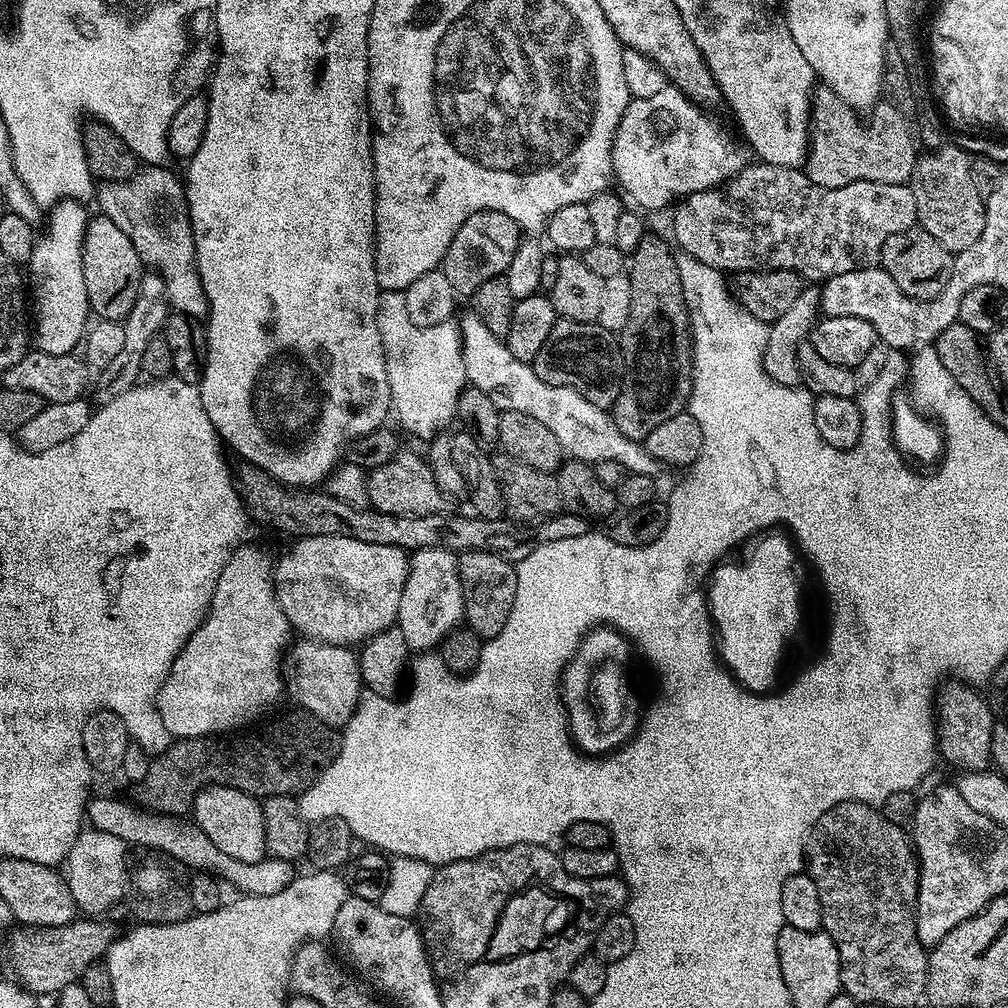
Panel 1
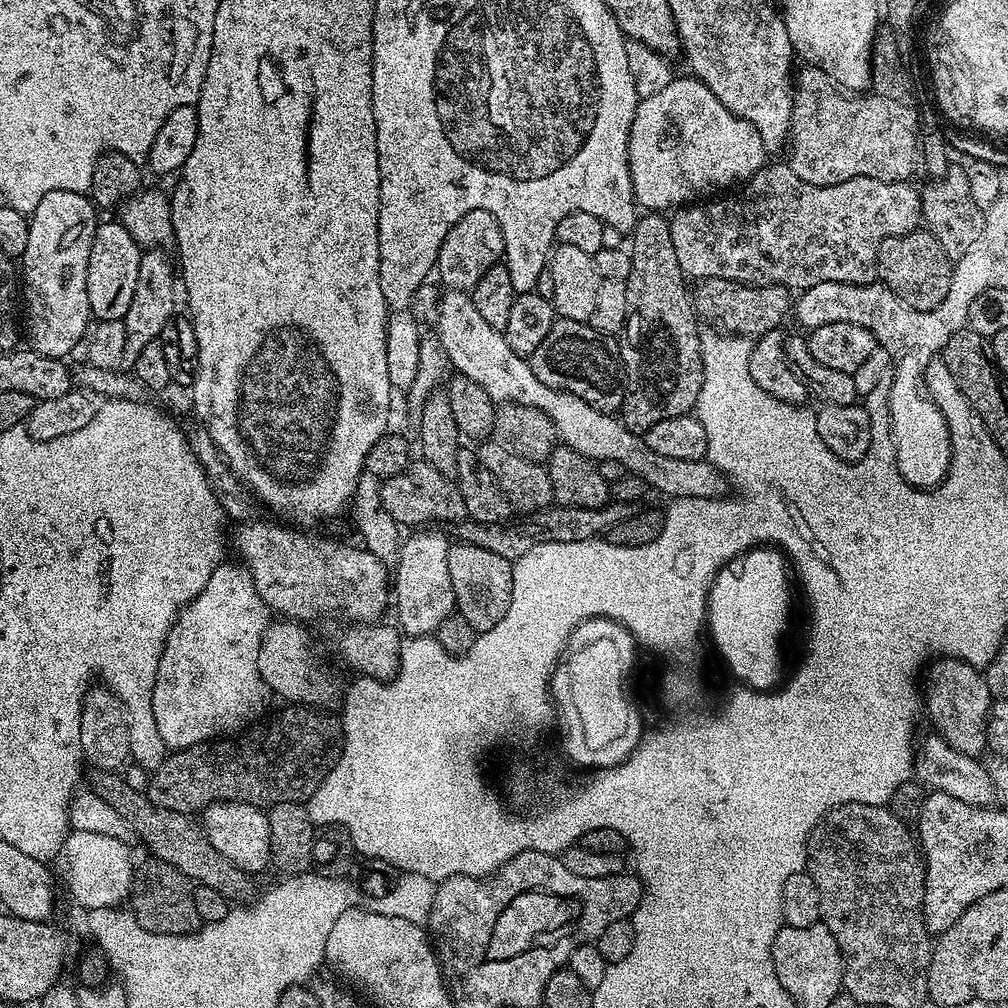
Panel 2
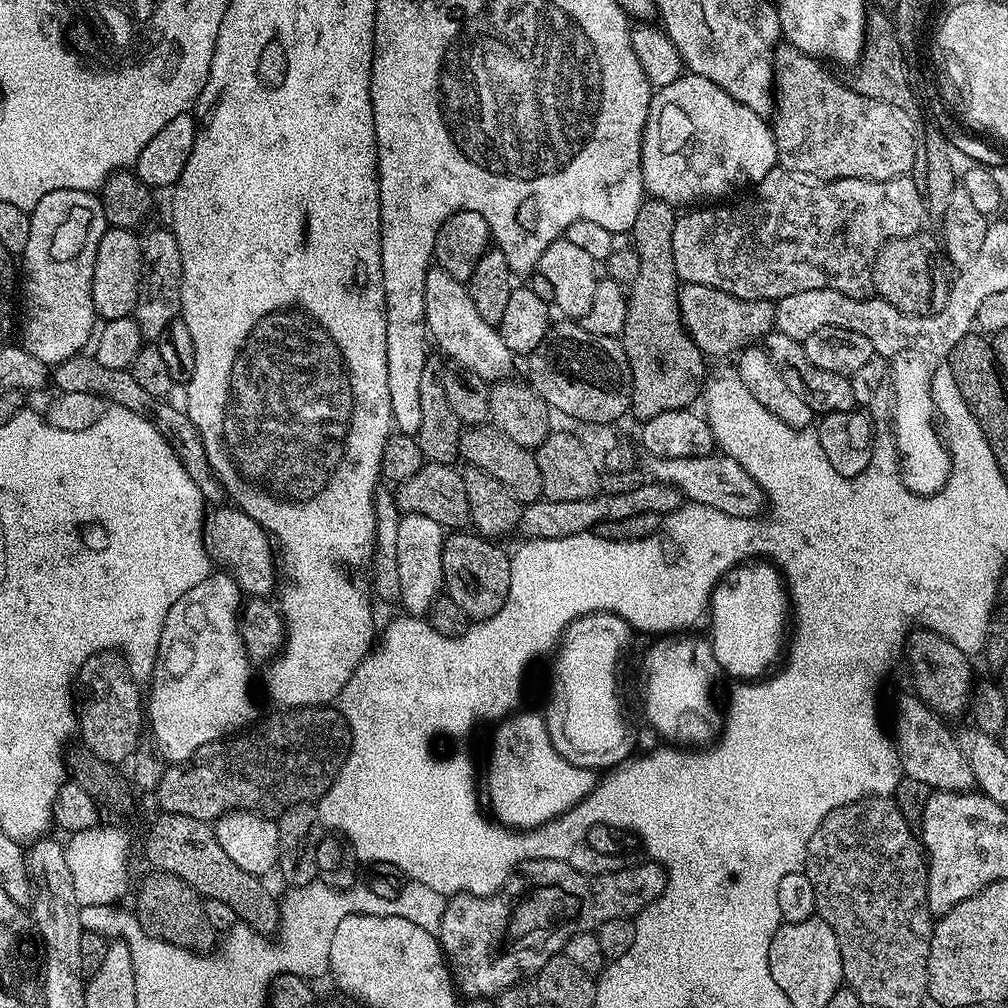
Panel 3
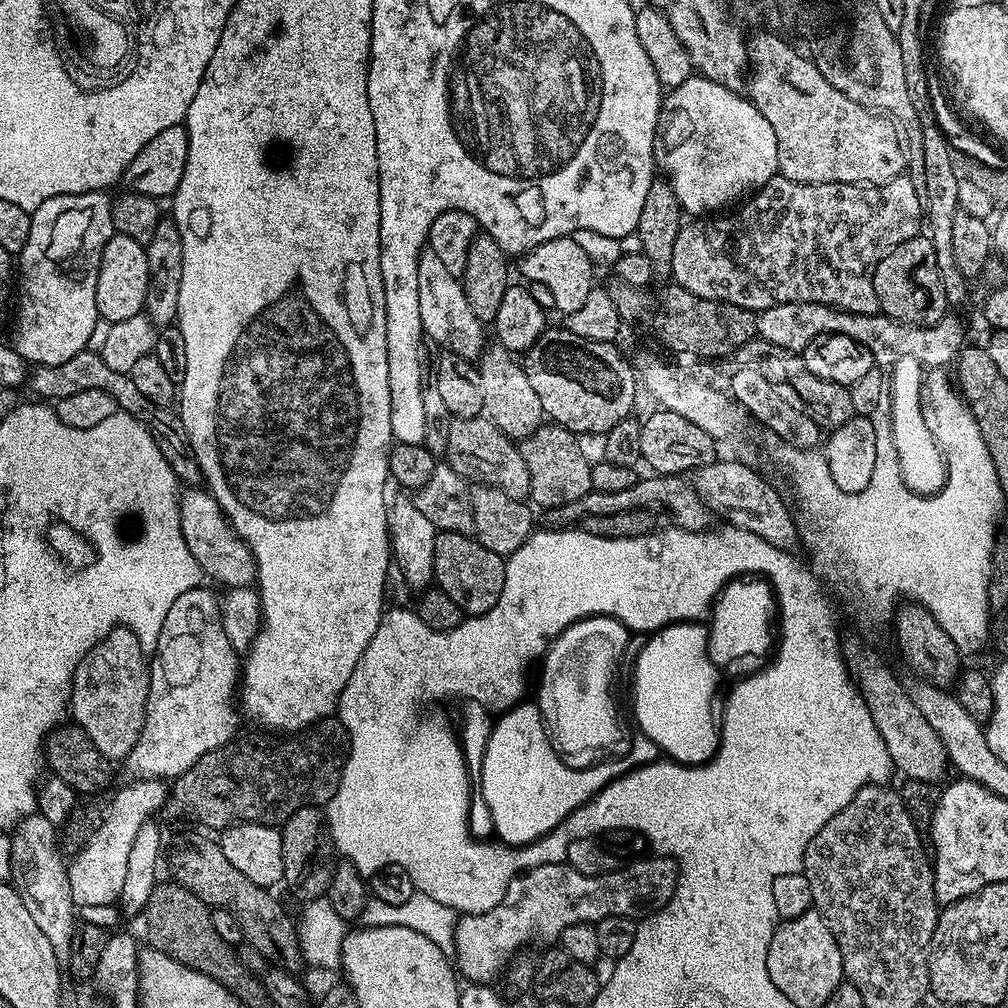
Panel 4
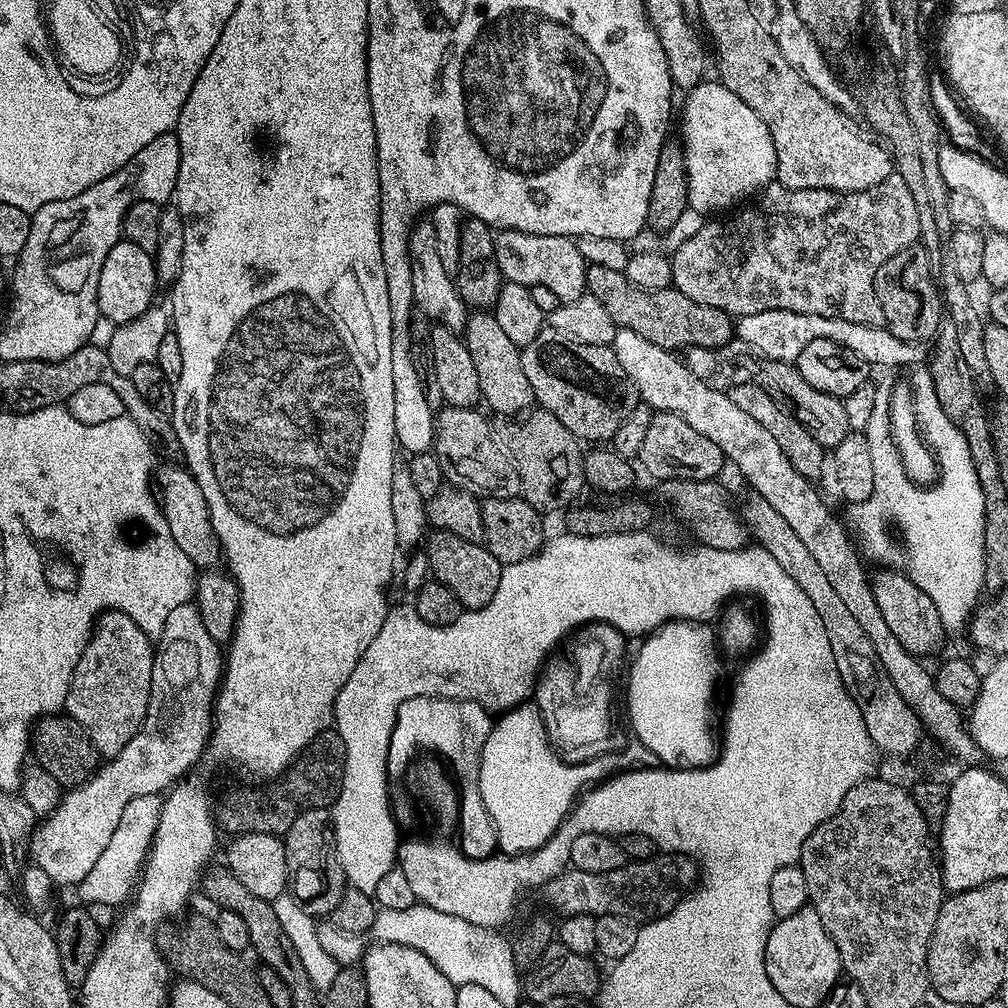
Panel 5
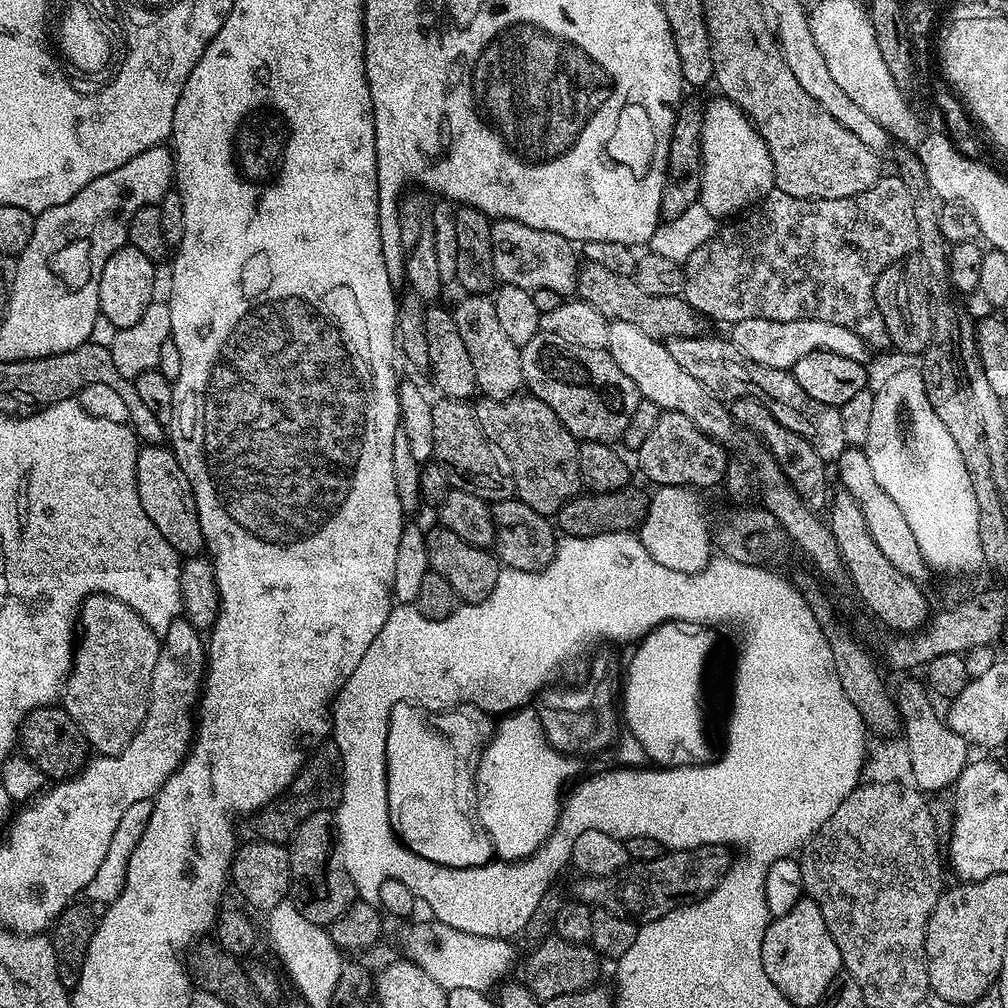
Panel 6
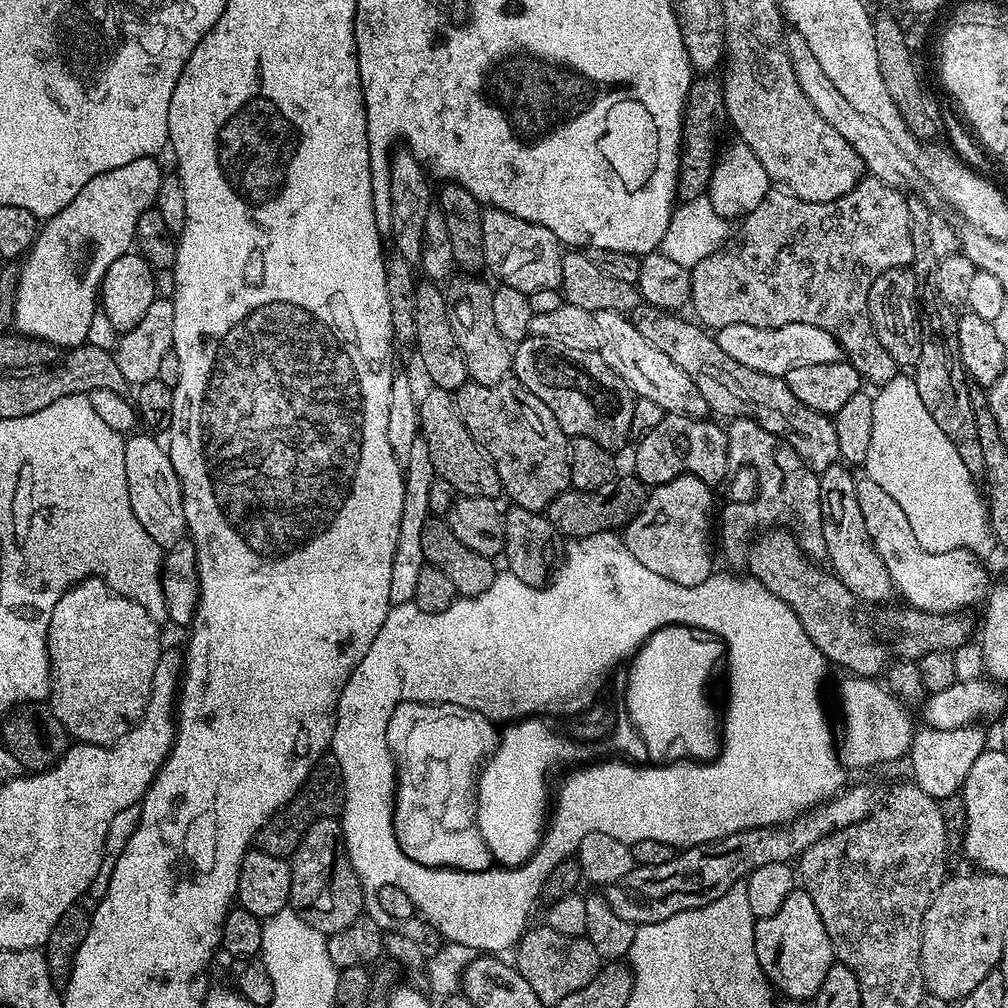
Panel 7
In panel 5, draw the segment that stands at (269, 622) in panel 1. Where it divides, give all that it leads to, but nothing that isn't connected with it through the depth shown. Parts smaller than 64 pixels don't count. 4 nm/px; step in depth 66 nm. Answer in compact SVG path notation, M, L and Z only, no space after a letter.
M189 602L170 610L170 618L166 618L166 626L154 644L150 702L138 734L134 734L127 746L117 756L111 757L87 782L65 791L60 797L60 805L49 816L43 817L42 823L32 834L31 859L35 867L41 868L52 879L53 885L79 886L82 878L94 870L94 862L98 862L102 850L106 850L118 826L118 818L122 818L122 810L126 810L126 802L140 798L142 794L167 793L177 781L195 769L192 767L196 763L201 763L208 738L212 734L216 694L224 678L225 659L221 645L206 630L202 614L195 603Z

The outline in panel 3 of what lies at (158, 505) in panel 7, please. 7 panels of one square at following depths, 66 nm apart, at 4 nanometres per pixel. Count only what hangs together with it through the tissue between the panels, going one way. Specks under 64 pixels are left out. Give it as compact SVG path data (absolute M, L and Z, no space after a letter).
M228 504L209 507L204 515L203 544L209 559L232 575L241 593L247 597L266 598L275 591L276 554L273 541L262 525L244 511Z

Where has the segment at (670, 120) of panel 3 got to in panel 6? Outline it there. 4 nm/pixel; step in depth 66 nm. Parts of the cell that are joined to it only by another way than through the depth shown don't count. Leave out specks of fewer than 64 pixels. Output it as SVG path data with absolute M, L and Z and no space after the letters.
M719 99L703 105L698 203L706 206L706 210L710 210L712 216L732 218L743 213L749 206L759 204L769 192L773 191L776 179L770 150L751 120L733 100Z

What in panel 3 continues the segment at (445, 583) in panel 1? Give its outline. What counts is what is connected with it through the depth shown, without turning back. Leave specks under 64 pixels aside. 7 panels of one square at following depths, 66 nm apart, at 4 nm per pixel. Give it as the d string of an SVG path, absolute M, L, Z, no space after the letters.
M416 513L401 515L398 526L398 582L402 586L400 604L407 615L424 618L437 607L441 599L439 596L445 591L442 574L445 539L446 529L433 519Z

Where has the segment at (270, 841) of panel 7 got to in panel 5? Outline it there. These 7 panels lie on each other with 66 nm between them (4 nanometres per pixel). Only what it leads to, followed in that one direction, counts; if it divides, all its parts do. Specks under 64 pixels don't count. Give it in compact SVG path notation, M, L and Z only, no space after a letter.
M335 730L318 734L318 738L311 740L305 746L304 751L297 756L295 762L284 771L284 775L275 777L263 786L252 786L256 788L236 788L233 792L226 793L221 800L218 800L214 808L217 825L223 831L225 828L226 831L232 832L231 834L257 832L258 834L274 834L283 837L303 811L314 810L315 808L331 809L335 805L342 790L347 753L346 742L342 742L342 738Z

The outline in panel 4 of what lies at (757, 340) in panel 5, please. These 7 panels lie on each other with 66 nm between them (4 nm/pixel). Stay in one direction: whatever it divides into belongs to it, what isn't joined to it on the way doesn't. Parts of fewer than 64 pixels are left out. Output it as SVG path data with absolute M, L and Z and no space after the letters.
M790 302L765 308L759 313L756 316L756 336L764 339L765 345L803 353L804 347L818 334L846 334L846 338L854 338L854 342L870 349L877 365L890 366L898 362L898 358L918 358L918 362L929 369L944 368L955 361L966 344L964 324L952 315L956 314L945 314L937 324L913 326L900 324L883 314L867 316L829 308L826 304Z

